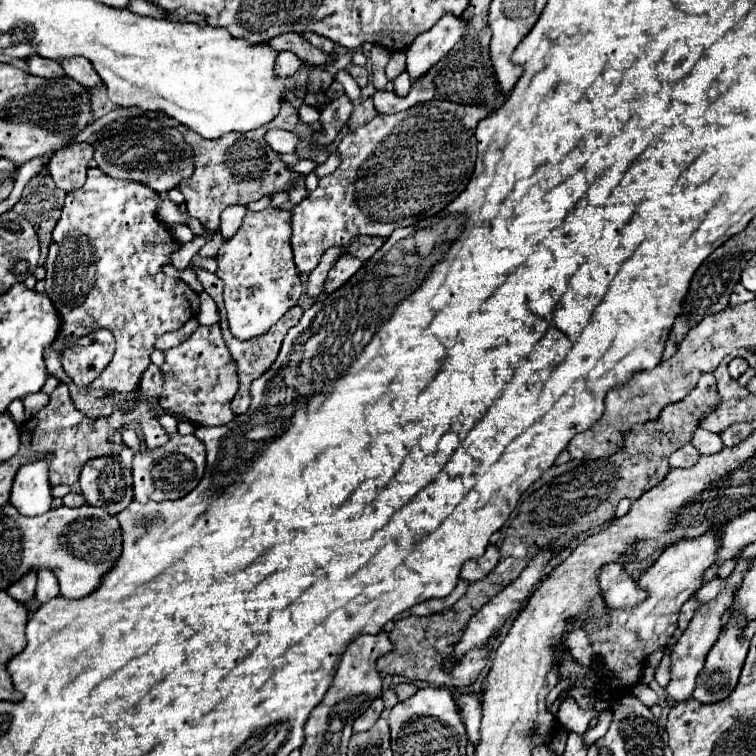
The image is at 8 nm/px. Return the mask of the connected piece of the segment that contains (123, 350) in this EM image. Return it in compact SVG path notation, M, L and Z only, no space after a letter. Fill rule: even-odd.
M88 169L86 183L68 193L62 215L52 231L52 243L46 257L46 293L54 301L58 313L62 315L62 331L56 343L46 349L46 367L48 373L58 381L66 383L74 405L88 417L110 415L116 405L134 405L134 391L138 387L142 371L150 365L150 353L154 351L154 343L164 333L178 331L192 315L198 311L198 293L192 291L184 281L170 279L162 273L162 265L170 263L170 253L180 247L170 237L168 227L158 223L156 207L160 205L158 193L150 187L134 181L120 181L108 177L100 169ZM94 329L110 329L116 337L116 351L110 365L96 377L88 387L78 387L60 365L60 351L64 347L64 339L86 335Z

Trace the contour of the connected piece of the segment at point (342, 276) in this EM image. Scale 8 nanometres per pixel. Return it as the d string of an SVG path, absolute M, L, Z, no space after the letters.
M342 253L342 255L336 259L336 263L334 263L334 267L330 269L330 273L328 273L324 291L326 291L326 293L332 293L332 291L336 291L338 287L342 287L360 267L362 267L362 259L354 257L352 253Z

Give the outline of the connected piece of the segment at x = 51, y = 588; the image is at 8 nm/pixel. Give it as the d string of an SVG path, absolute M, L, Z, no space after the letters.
M40 569L38 571L38 585L36 585L36 595L34 595L34 601L36 603L46 603L50 601L52 597L56 597L60 591L58 591L58 581L54 577L54 573L50 569Z

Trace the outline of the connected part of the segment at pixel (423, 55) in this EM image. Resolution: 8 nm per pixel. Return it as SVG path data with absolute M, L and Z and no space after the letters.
M446 13L442 15L442 19L438 19L438 23L430 31L418 35L414 43L406 49L408 55L406 71L410 73L410 79L414 81L422 77L422 73L426 73L438 59L442 59L460 41L464 31L466 31L466 19Z

